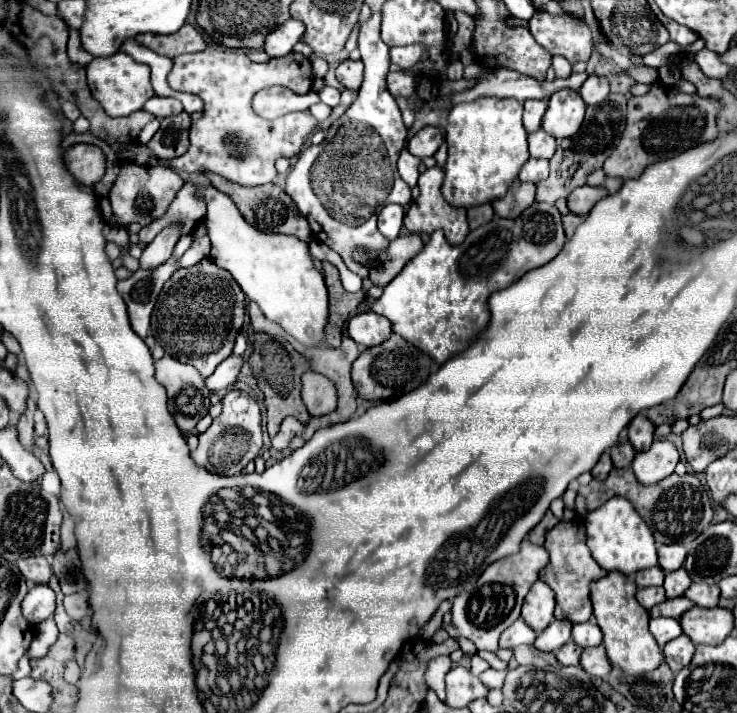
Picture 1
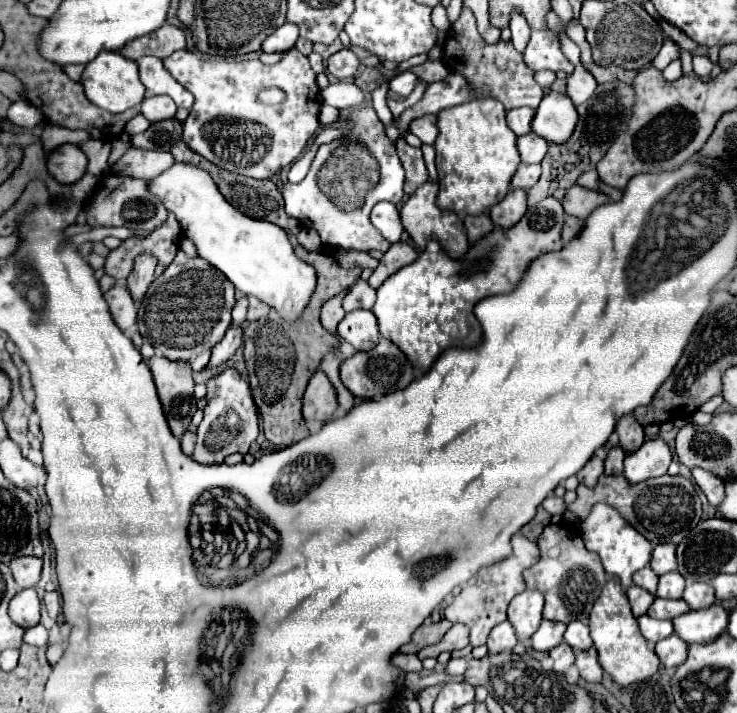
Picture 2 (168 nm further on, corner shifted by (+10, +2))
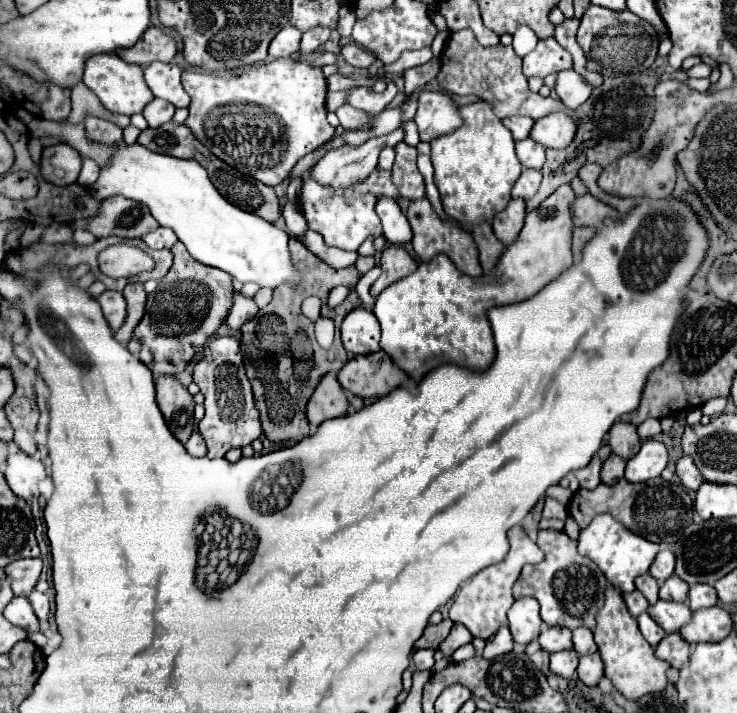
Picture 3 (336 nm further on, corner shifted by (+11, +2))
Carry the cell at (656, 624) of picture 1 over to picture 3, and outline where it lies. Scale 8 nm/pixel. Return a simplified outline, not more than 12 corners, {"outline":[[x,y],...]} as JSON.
{"outline":[[646,612],[640,614],[638,626],[642,636],[654,648],[664,636]]}

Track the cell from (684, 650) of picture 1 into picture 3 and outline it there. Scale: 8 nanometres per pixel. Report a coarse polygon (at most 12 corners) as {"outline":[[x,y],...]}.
{"outline":[[678,632],[666,634],[656,656],[674,668],[690,658],[690,644]]}

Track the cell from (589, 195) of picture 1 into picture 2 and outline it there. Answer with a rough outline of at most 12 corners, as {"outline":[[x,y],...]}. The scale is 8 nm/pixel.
{"outline":[[583,186],[569,188],[563,208],[587,220],[609,198]]}

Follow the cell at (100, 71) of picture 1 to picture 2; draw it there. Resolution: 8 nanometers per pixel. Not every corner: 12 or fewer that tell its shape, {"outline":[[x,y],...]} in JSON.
{"outline":[[99,52],[81,84],[95,106],[113,114],[145,98],[138,65]]}

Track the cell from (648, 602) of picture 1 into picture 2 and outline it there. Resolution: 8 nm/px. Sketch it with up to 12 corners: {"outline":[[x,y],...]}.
{"outline":[[639,586],[627,590],[635,616],[643,616],[655,600]]}

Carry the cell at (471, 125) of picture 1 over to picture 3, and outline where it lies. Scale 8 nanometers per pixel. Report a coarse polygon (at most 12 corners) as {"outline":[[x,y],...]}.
{"outline":[[492,104],[430,142],[444,212],[464,226],[506,208],[522,164]]}

